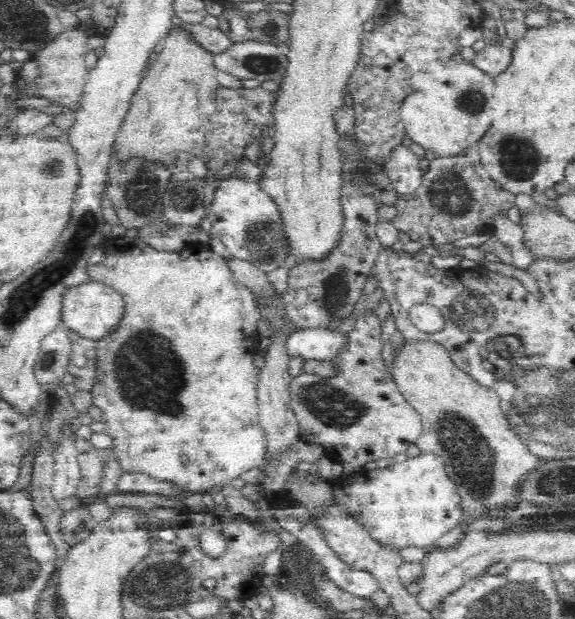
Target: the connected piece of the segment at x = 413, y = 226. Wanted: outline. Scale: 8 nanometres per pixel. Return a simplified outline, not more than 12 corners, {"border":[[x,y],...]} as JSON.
{"border":[[477,145],[430,161],[392,222],[423,245],[490,228],[514,195]]}

